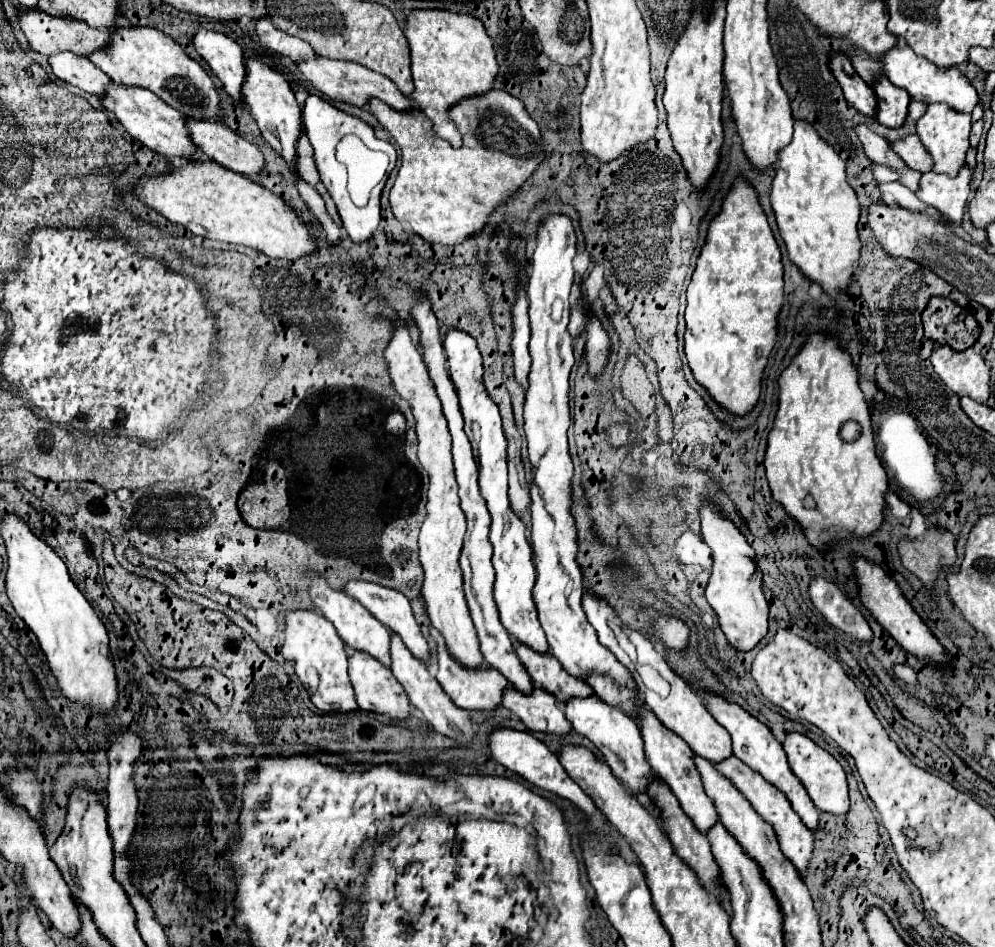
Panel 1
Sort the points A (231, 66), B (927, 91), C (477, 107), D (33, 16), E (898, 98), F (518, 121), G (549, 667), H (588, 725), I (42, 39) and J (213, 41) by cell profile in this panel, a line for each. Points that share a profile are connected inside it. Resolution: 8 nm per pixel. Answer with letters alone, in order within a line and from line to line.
A J
B
C F
D I
E
G
H

